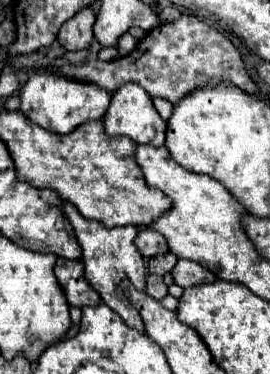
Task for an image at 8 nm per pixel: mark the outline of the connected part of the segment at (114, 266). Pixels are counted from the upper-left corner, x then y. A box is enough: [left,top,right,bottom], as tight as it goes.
[63,203,145,331]

